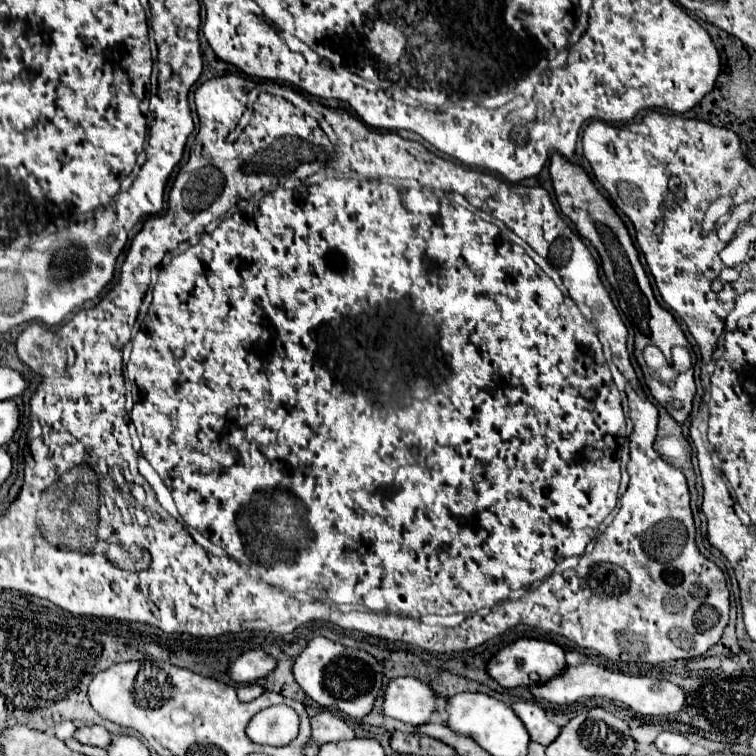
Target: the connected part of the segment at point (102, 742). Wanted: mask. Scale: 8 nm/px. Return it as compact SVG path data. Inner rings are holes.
M102 726L78 728L74 738L80 740L80 742L86 742L86 744L92 744L92 746L100 746L100 748L108 748L110 742L112 742L112 734Z

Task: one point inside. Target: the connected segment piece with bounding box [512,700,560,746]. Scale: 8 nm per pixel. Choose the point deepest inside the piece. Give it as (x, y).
(541, 730)

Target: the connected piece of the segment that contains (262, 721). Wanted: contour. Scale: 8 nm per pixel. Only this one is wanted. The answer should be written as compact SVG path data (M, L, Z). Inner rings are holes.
M280 704L258 712L248 724L248 736L256 744L284 746L298 734L298 716L292 708Z

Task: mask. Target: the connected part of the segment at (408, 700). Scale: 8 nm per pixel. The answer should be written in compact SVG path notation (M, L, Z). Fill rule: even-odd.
M392 678L384 690L382 714L406 724L428 722L436 708L434 692L418 678Z

